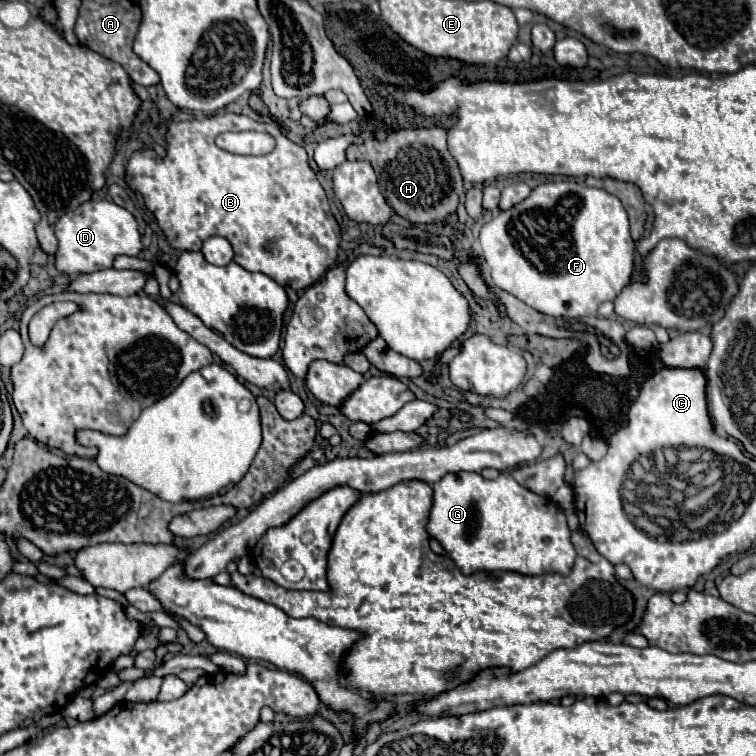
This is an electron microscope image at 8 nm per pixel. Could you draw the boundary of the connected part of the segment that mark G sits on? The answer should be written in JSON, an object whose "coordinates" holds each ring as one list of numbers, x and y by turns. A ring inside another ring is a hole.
{"coordinates":[[455,472,443,476,433,484,433,508,427,522,427,532,447,552,463,574,481,570,503,570,525,576,541,576,557,572,567,576,575,564,575,548,571,544,571,530,563,510,547,496,539,496,513,480,509,472,501,472,497,480,485,480,477,472]]}

